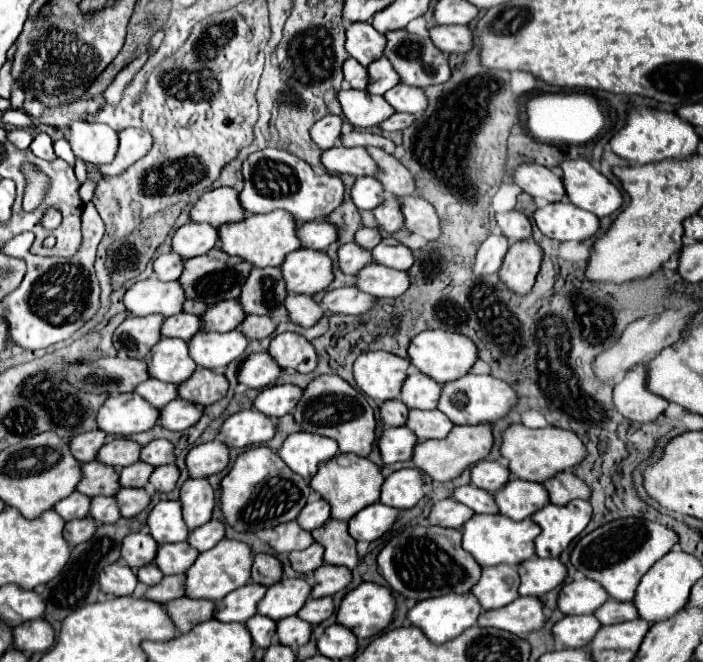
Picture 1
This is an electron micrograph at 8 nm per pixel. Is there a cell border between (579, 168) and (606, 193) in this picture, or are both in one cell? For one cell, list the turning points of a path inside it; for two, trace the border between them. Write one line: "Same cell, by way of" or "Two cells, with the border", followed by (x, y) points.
Same cell, by way of (594, 178)

